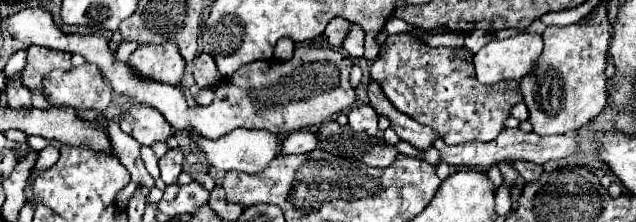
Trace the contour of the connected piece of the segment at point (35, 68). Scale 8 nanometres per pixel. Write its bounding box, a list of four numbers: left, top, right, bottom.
[22,46,70,92]

